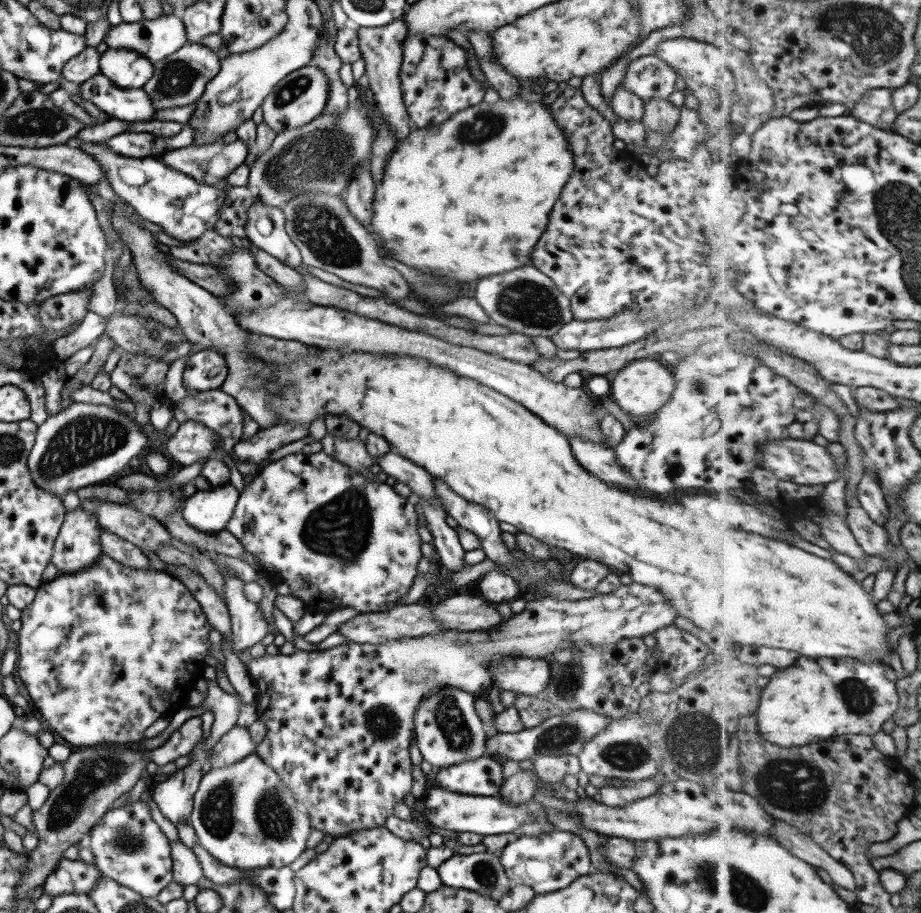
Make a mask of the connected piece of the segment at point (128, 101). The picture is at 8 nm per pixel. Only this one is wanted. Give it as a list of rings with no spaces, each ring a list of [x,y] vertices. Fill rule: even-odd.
[[[102,73],[81,83],[79,96],[90,100],[109,118],[130,123],[150,121],[160,110],[153,107],[151,98],[141,88],[120,88]]]

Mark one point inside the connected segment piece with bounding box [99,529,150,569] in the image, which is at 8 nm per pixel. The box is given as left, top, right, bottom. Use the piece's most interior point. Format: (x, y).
(122, 551)

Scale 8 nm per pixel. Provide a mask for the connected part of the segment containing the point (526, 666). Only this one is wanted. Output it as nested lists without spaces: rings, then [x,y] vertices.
[[[507,656],[491,668],[494,686],[517,694],[536,696],[551,679],[550,665],[545,659]]]

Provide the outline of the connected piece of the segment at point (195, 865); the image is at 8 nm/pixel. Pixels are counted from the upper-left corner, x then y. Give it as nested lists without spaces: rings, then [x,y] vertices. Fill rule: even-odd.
[[[178,840],[171,843],[171,857],[173,860],[173,880],[177,883],[188,886],[197,884],[198,880],[204,877],[204,873],[196,855],[191,848]]]

